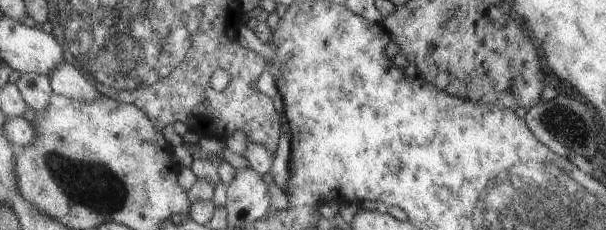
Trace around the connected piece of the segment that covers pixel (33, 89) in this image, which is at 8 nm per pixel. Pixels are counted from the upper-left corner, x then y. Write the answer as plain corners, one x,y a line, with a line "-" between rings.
20,73
17,86
27,107
32,108
35,112
47,108
47,103
52,93
47,75

